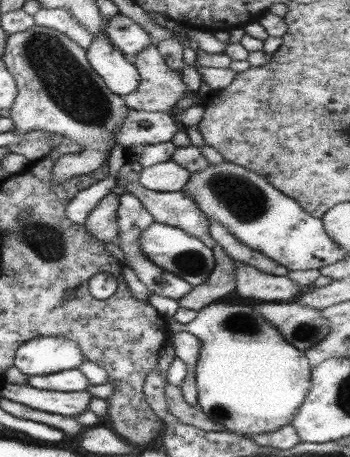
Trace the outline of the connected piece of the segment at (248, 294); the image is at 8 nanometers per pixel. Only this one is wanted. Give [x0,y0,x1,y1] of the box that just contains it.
[233,261,301,303]

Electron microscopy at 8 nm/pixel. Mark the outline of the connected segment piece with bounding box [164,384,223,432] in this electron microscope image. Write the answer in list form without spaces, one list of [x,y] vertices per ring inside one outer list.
[[[166,384],[164,388],[164,400],[168,412],[182,424],[187,424],[203,430],[204,432],[223,432],[215,422],[209,420],[205,414],[196,406],[190,406],[183,401],[179,388]]]

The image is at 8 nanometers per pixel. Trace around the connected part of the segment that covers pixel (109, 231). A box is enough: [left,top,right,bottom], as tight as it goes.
[83,193,119,245]

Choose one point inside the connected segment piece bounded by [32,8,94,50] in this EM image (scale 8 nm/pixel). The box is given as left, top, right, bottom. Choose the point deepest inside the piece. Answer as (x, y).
(57, 19)

